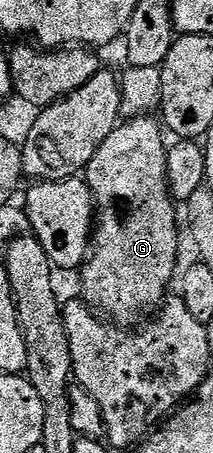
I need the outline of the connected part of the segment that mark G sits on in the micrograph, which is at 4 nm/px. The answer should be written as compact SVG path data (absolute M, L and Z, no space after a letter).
M132 116L121 121L116 130L106 136L102 148L94 152L94 160L90 160L86 171L86 181L92 190L92 201L96 203L96 216L90 257L85 261L79 275L80 282L84 285L82 298L101 315L120 324L124 324L127 318L136 317L147 306L159 307L169 297L168 285L171 282L173 285L178 274L178 206L172 197L172 188L168 185L168 146L160 135L161 123L157 119L156 122L152 116Z

